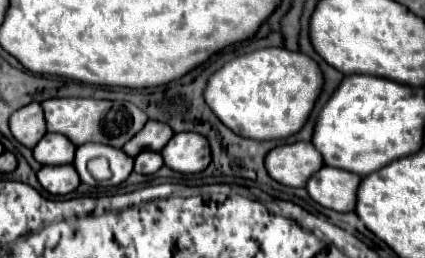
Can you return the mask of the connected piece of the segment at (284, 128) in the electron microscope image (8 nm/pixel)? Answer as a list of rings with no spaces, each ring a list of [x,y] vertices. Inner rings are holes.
[[[267,47],[225,63],[209,79],[205,101],[233,133],[255,141],[273,141],[287,139],[301,131],[323,91],[323,85],[323,71],[311,57],[289,49]]]

